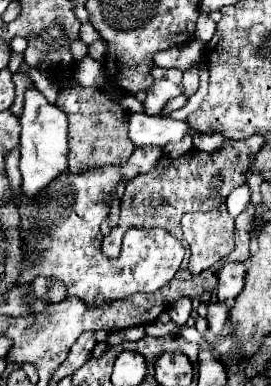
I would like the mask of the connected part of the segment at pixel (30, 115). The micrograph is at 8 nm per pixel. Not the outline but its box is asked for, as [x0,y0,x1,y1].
[20,89,68,199]

